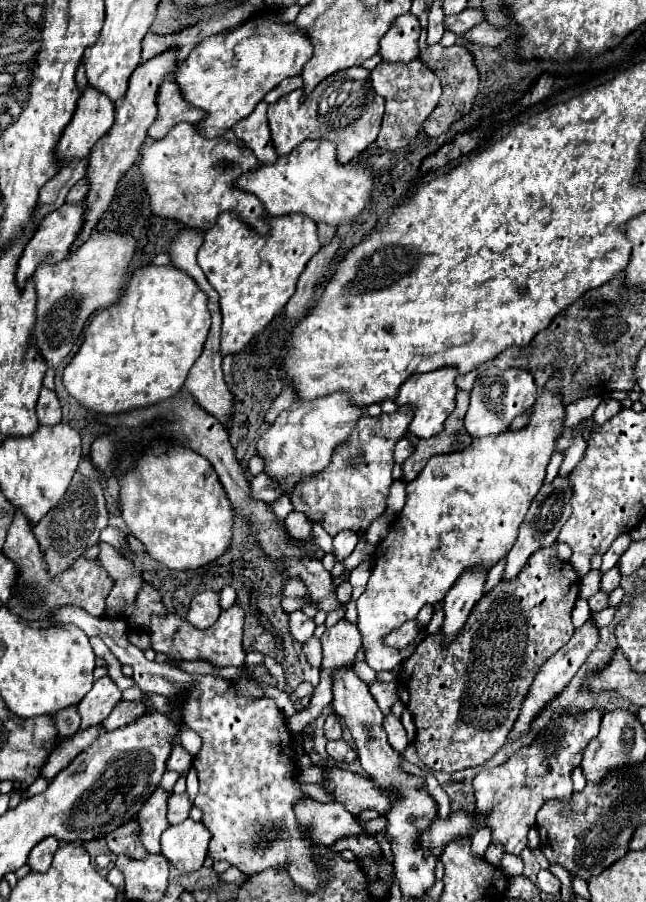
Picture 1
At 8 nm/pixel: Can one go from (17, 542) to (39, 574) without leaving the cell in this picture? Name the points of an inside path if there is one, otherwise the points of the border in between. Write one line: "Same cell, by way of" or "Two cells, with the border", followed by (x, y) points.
Same cell, by way of (20, 563)

